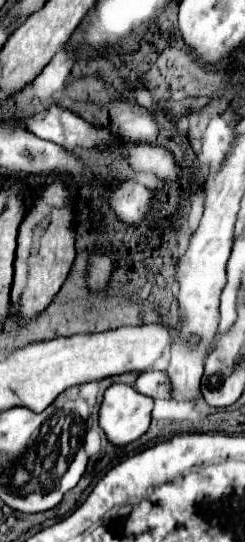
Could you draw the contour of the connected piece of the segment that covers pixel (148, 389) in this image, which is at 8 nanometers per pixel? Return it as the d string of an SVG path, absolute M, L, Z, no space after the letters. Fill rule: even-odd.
M142 372L136 382L134 382L134 388L144 394L144 396L150 396L150 398L164 398L168 400L170 398L170 386L168 386L168 378L164 372Z

